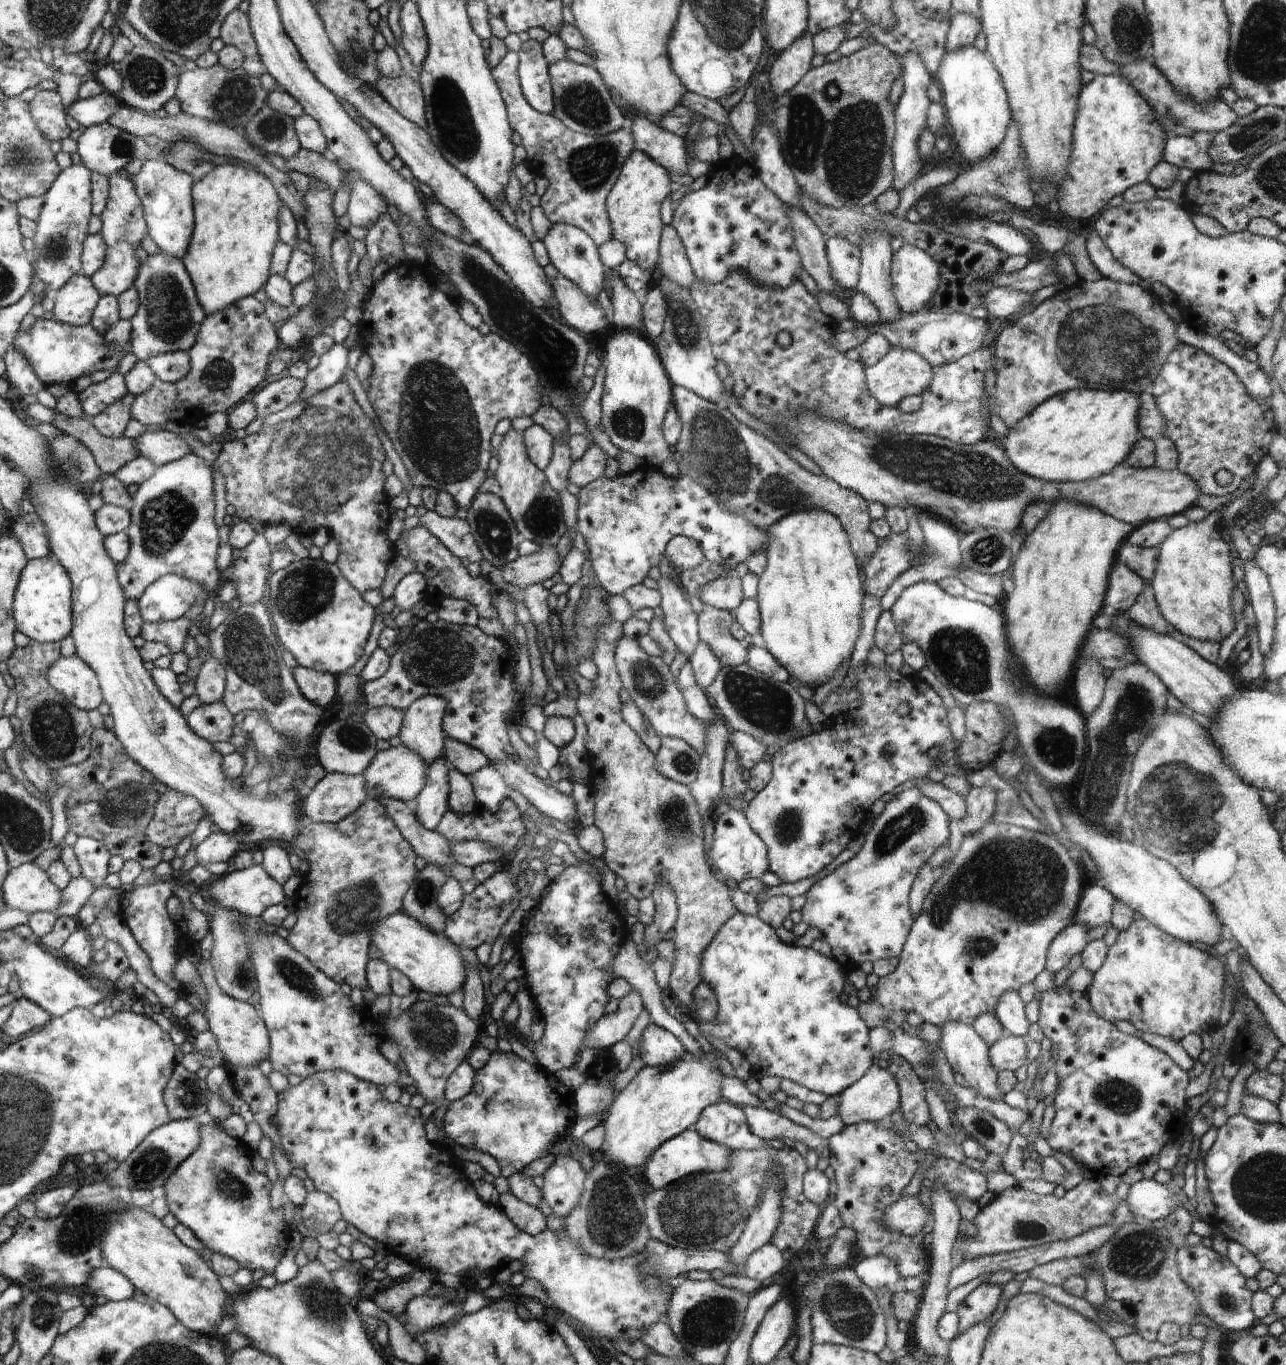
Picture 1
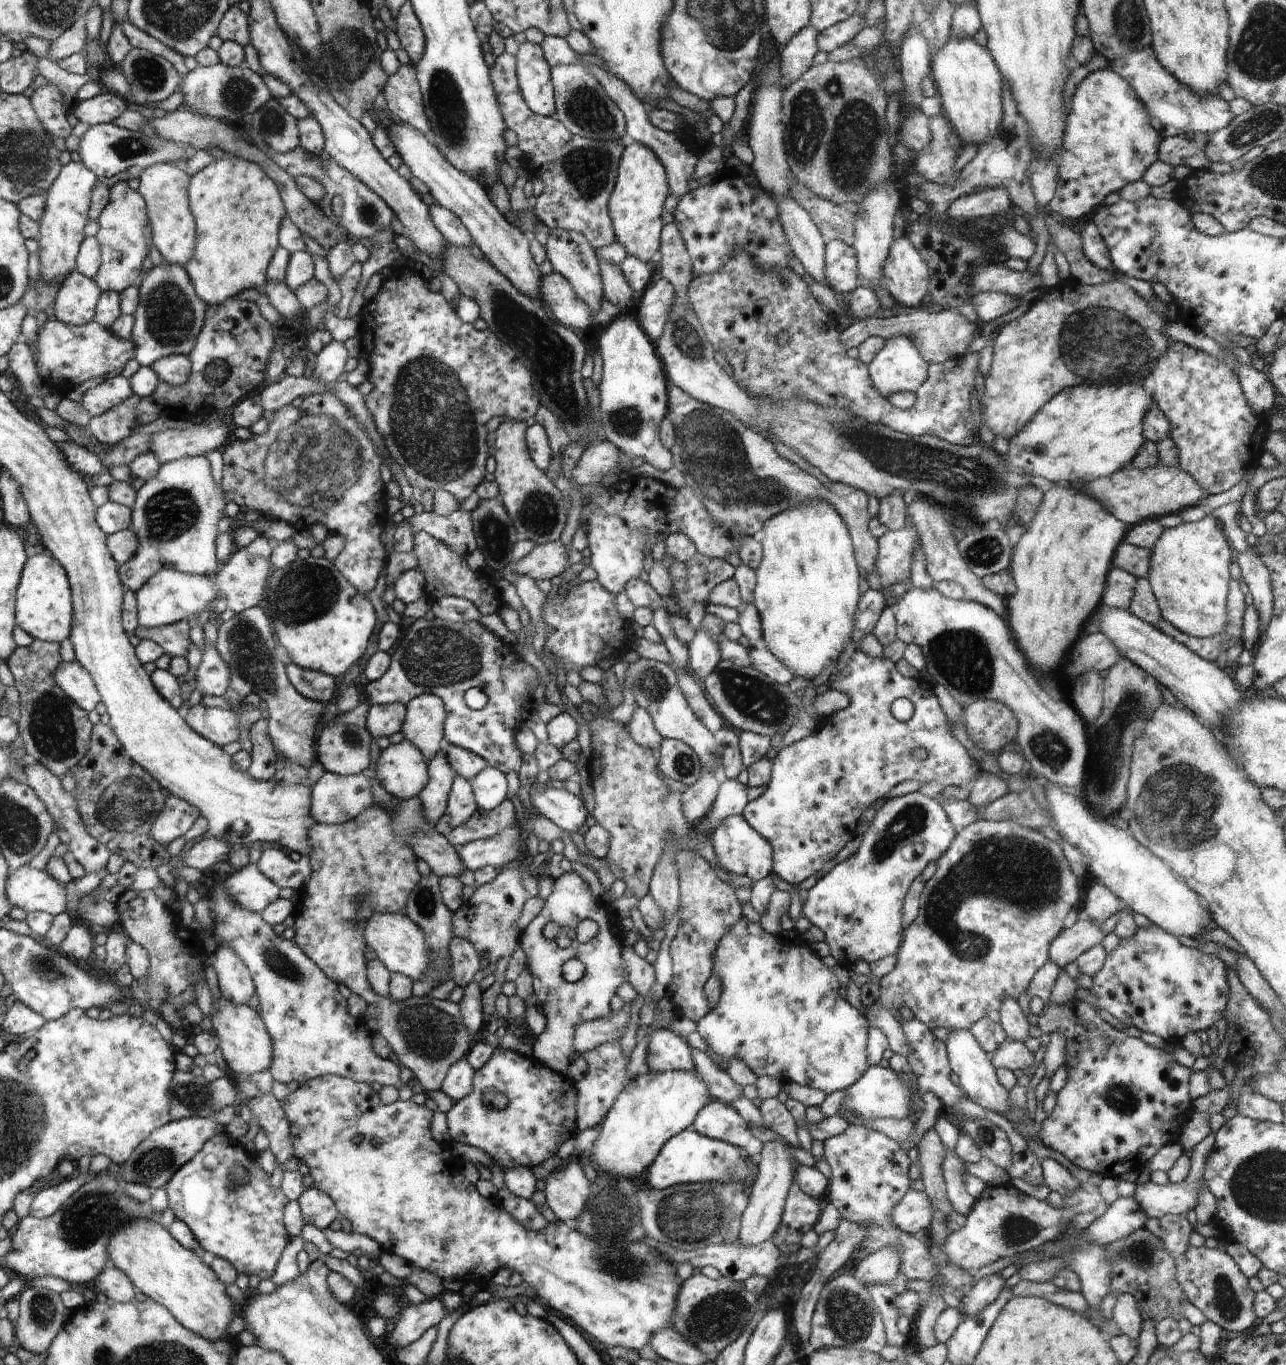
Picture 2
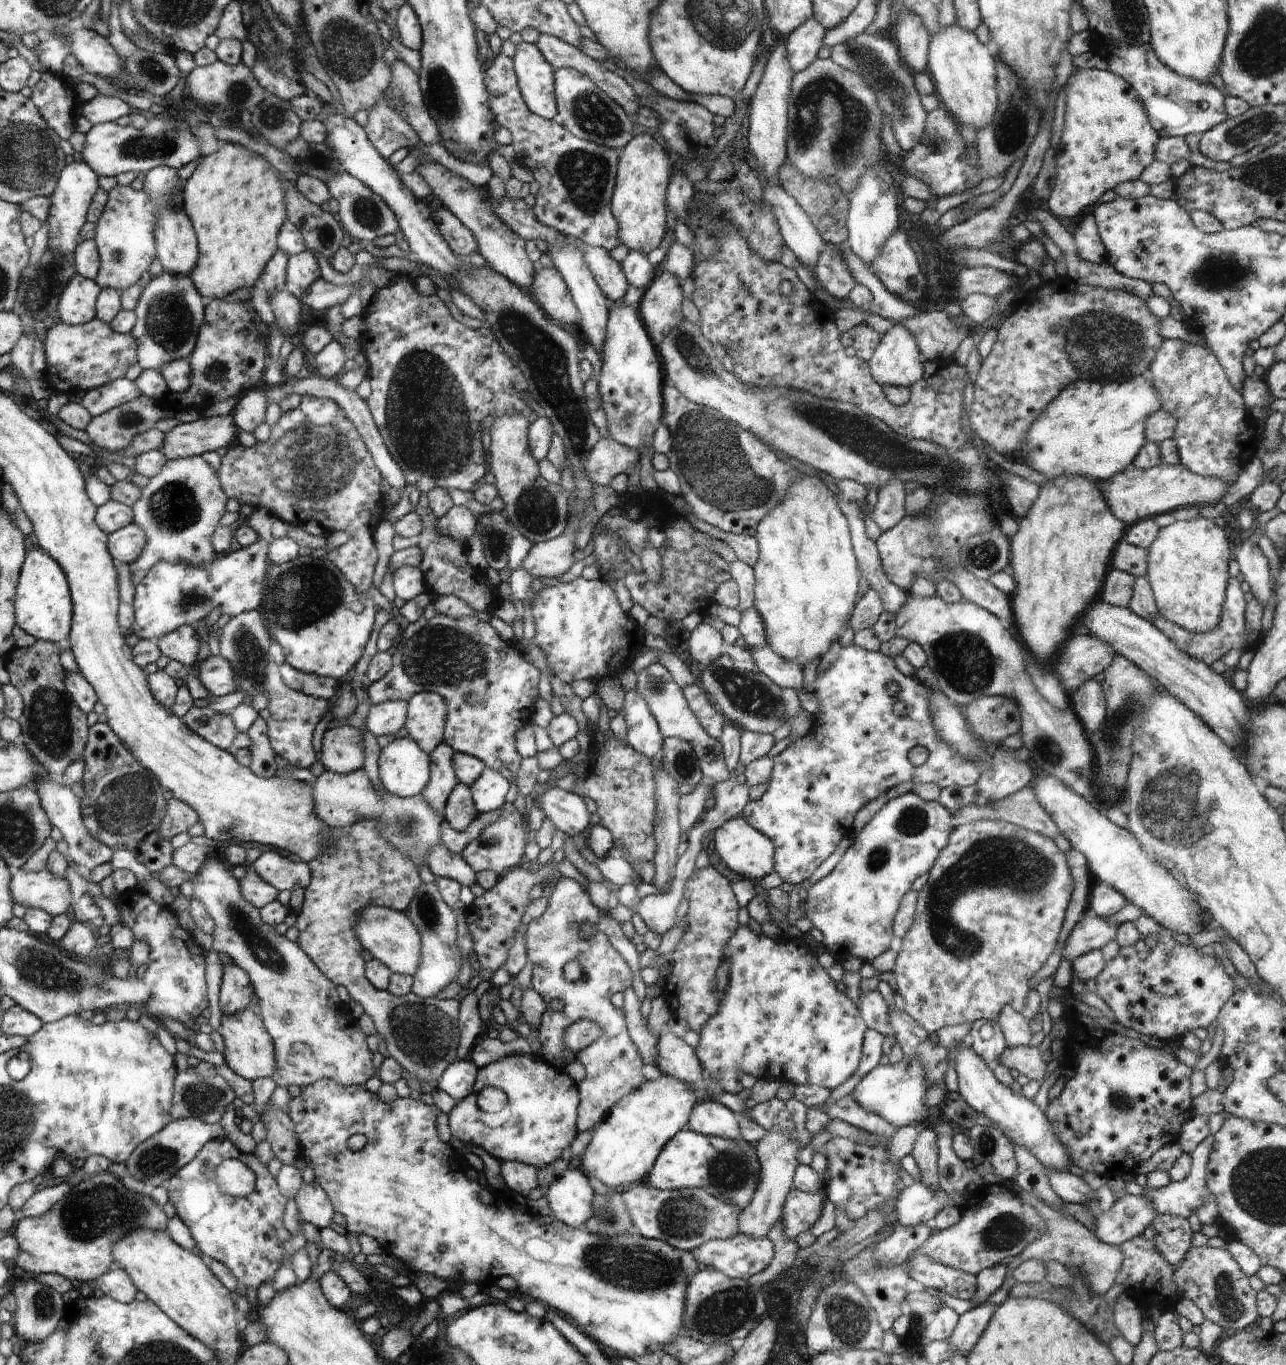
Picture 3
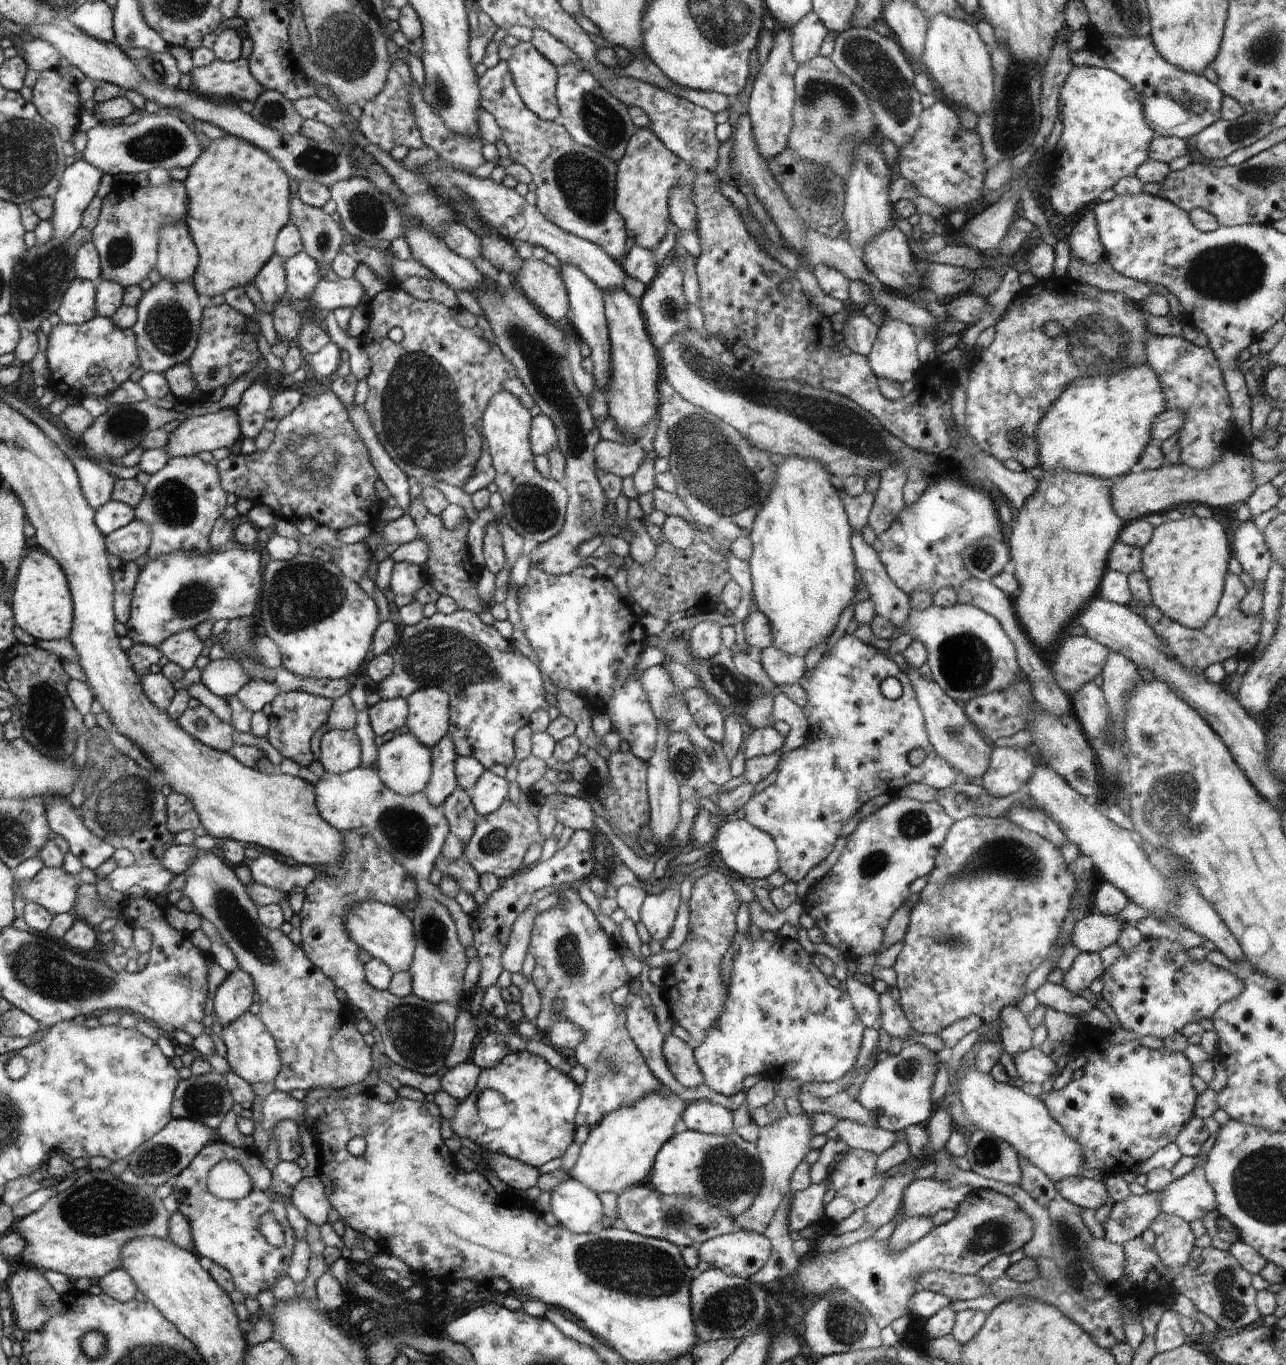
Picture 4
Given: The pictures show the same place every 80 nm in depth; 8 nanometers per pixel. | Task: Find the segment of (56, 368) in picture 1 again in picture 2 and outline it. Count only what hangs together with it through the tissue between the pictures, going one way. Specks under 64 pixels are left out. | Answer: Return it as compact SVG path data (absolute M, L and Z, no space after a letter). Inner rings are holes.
M48 320L38 328L38 338L32 348L39 376L52 387L66 383L78 386L97 376L106 376L105 380L124 376L124 368L128 368L128 364L136 360L134 341L121 340L95 321L70 325L58 320Z

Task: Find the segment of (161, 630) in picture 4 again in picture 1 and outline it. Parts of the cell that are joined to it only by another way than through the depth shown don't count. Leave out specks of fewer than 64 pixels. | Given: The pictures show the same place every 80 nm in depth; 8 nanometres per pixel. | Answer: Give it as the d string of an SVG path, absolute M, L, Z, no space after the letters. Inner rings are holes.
M258 529L256 538L235 553L234 563L226 571L226 581L236 582L236 598L241 605L256 604L264 596L268 564L270 546ZM164 574L137 599L140 618L143 623L150 624L180 618L186 615L198 598L206 601L209 594L196 580L188 580L176 574Z

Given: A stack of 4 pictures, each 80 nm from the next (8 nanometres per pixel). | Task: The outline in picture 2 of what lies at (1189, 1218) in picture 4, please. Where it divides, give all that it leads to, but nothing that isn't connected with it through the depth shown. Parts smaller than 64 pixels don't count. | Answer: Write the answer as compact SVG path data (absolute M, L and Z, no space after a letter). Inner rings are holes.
M1210 1132L1202 1142L1200 1142L1192 1150L1190 1173L1181 1184L1166 1184L1160 1187L1152 1182L1142 1185L1136 1185L1134 1192L1134 1200L1140 1206L1140 1209L1147 1215L1148 1218L1160 1219L1162 1215L1188 1214L1191 1209L1196 1208L1198 1204L1198 1192L1200 1192L1200 1182L1203 1181L1204 1170L1206 1170L1206 1162L1208 1156L1214 1149L1215 1134Z

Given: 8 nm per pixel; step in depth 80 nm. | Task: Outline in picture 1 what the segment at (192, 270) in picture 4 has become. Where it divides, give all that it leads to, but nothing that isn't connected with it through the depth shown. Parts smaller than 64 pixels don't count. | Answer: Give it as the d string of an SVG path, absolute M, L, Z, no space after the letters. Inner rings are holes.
M158 157L145 162L142 170L133 179L135 192L139 194L140 201L143 202L149 237L160 248L160 252L182 261L188 252L195 226L191 194L194 182L192 176L181 172L174 165L167 164Z

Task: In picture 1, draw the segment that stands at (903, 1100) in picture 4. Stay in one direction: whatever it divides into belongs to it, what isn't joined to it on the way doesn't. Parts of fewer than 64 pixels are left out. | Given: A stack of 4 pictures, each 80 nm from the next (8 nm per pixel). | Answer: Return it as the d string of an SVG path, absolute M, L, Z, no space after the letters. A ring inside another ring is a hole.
M875 1061L860 1080L838 1095L837 1116L844 1125L854 1125L863 1121L879 1122L886 1116L900 1111L901 1097L896 1078L890 1075L884 1064Z

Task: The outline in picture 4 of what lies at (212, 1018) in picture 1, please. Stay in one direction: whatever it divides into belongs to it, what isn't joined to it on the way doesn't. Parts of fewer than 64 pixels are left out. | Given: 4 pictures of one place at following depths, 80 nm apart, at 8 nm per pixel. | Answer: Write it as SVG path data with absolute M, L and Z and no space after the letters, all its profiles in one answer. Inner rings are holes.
M250 1011L244 1012L240 1018L236 1018L234 1022L223 1027L221 1038L226 1044L228 1050L226 1060L233 1074L240 1076L250 1084L276 1080L276 1076L282 1070L278 1046L260 1017L255 1016Z

